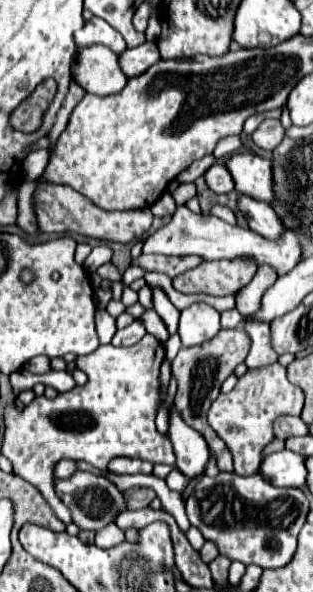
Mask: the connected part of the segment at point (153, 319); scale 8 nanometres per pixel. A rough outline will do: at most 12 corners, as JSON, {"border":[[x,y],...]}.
{"border":[[145,310],[145,330],[159,342],[169,338],[167,326],[155,310]]}

